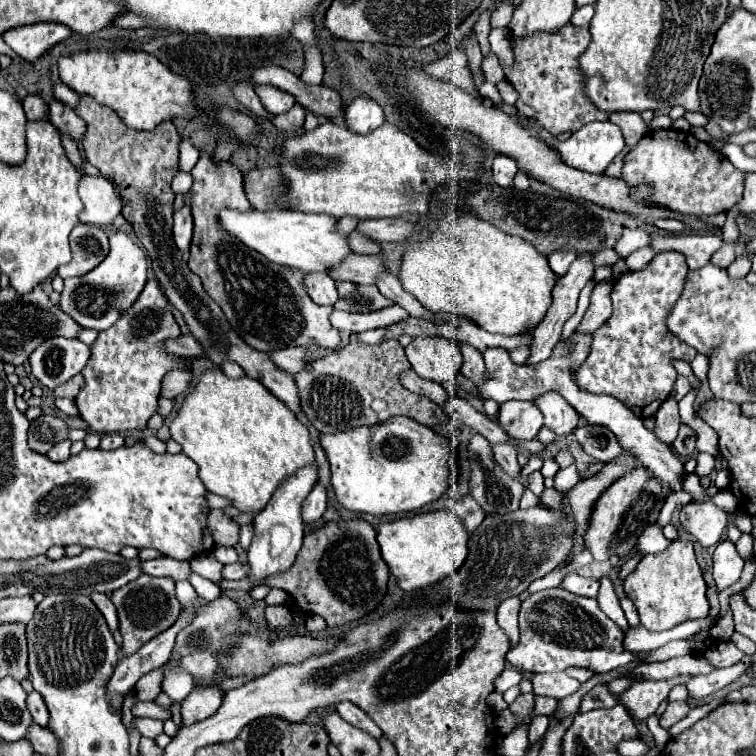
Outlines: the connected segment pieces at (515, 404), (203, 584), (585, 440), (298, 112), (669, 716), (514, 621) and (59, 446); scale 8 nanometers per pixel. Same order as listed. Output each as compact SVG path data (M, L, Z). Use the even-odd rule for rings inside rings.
M508 401L500 405L498 423L516 441L536 439L544 417L530 401Z
M192 571L188 581L192 583L192 587L196 589L196 593L198 593L200 597L204 597L204 599L216 599L216 597L220 597L220 587L218 587L218 585L214 585L212 581L208 581L208 579L200 577L198 573L194 573L194 571Z
M582 425L574 429L574 435L578 437L584 451L598 461L612 461L622 453L616 437L606 427Z
M296 103L290 111L286 111L286 113L282 113L282 115L272 115L272 117L270 117L270 123L272 123L274 127L286 131L286 133L296 133L296 131L300 131L302 125L304 125L304 115L306 115L304 107Z
M686 701L682 703L668 703L666 711L660 715L660 727L670 729L674 723L678 723L680 719L684 719L690 711L690 705Z
M508 597L498 607L498 625L506 631L512 645L518 641L518 609L520 609L520 597Z
M70 439L56 443L56 445L48 451L48 457L50 457L52 461L66 461L66 459L70 457L70 445L72 445Z

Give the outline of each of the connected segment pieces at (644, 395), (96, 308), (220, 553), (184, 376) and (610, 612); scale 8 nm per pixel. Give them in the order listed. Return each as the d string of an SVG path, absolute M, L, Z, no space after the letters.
M662 251L656 253L646 269L628 271L616 279L612 289L612 315L594 333L592 351L576 373L576 383L582 391L612 395L640 419L654 417L664 399L668 399L678 375L672 361L682 359L692 363L696 357L696 349L676 339L664 325L666 315L682 293L686 273L688 265L682 253Z
M116 231L110 235L108 257L96 269L88 271L88 275L82 277L64 279L64 289L60 293L58 307L82 327L90 327L96 331L110 329L144 289L146 271L148 271L146 253L126 233Z
M214 547L212 549L212 553L214 553L214 557L220 561L220 563L234 563L234 561L238 561L238 555L236 555L236 551L234 551L234 547Z
M172 369L164 375L162 379L162 397L176 397L182 391L186 391L186 387L192 381L192 373L190 371L182 371L182 369Z
M602 577L602 579L600 579L600 591L598 591L596 601L598 601L598 607L600 607L618 627L622 627L622 629L628 627L628 621L626 621L626 617L624 617L624 611L622 611L620 603L618 603L616 593L614 593L614 583L612 583L612 579L608 579L608 577Z

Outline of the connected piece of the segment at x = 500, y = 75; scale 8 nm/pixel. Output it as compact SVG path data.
M488 53L488 55L482 57L480 69L482 69L484 79L490 81L490 83L494 83L494 85L504 79L504 71L502 71L502 67L500 67L500 63L498 63L498 57L496 57L494 53Z

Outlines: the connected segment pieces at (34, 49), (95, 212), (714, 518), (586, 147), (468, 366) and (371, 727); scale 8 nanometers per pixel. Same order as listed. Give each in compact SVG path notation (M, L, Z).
M36 23L26 27L16 27L4 33L4 41L26 61L38 61L54 45L70 37L70 29L60 23Z
M82 175L80 197L84 209L80 211L80 221L88 225L112 225L122 211L122 199L114 183L106 177Z
M692 501L682 507L680 523L702 547L714 547L728 525L728 515L714 503Z
M592 121L572 133L568 141L558 141L554 147L566 165L588 173L602 173L624 149L624 137L614 123Z
M462 345L460 347L462 355L464 355L464 365L462 365L462 375L470 381L474 381L474 385L480 385L484 381L484 359L482 353L470 345Z
M342 701L342 703L336 705L336 709L338 709L338 713L340 713L340 717L342 717L344 721L348 721L350 725L354 725L354 727L358 727L358 729L368 731L374 739L378 739L378 737L382 735L380 727L378 727L378 725L360 709L360 707L356 707L354 703Z

